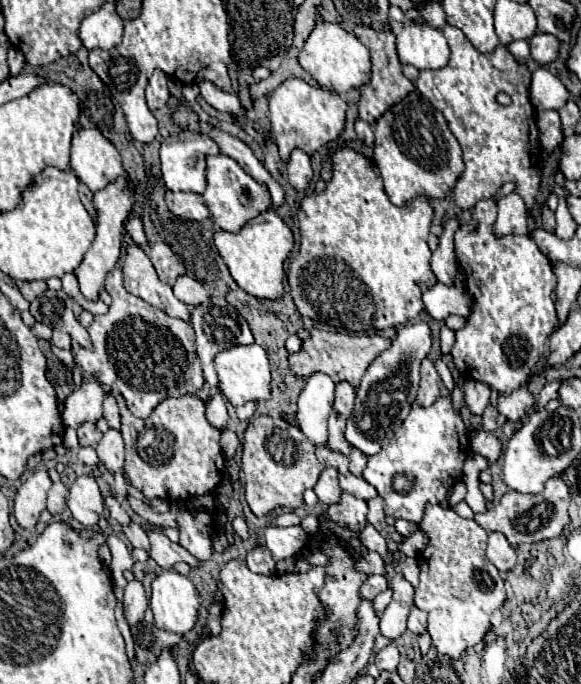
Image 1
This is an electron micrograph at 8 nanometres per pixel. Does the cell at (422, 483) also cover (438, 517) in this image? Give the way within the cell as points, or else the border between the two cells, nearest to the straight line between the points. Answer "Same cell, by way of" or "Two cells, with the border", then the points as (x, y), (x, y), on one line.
Two cells, with the border (419, 525), (422, 521), (422, 518), (424, 517), (425, 509), (429, 505), (444, 505)

